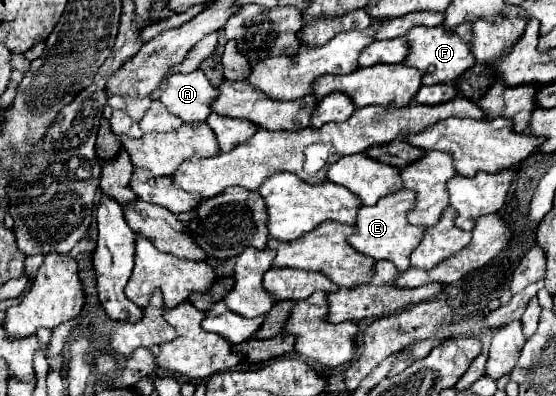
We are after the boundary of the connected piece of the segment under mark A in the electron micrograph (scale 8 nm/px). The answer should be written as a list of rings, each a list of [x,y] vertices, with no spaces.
[[[199,69],[191,73],[173,73],[167,79],[167,87],[159,91],[159,101],[185,123],[205,121],[211,113],[211,97],[215,97],[215,87]]]

